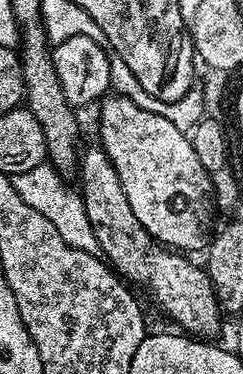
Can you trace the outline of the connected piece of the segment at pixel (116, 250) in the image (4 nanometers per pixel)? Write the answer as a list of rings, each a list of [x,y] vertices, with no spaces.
[[[94,146],[80,153],[79,156],[79,191],[81,200],[87,210],[87,218],[95,230],[95,238],[99,238],[101,247],[101,256],[107,261],[110,268],[118,276],[124,278],[130,285],[138,284],[141,288],[149,291],[149,296],[178,324],[176,327],[182,333],[188,334],[194,338],[213,338],[221,328],[221,319],[223,313],[221,304],[217,300],[217,295],[213,289],[213,283],[209,277],[208,271],[200,263],[192,264],[188,255],[182,254],[177,250],[170,250],[162,246],[153,239],[153,236],[135,218],[135,210],[131,210],[131,202],[123,194],[123,182],[119,182],[119,173],[113,165],[113,157],[105,153],[104,148]]]

